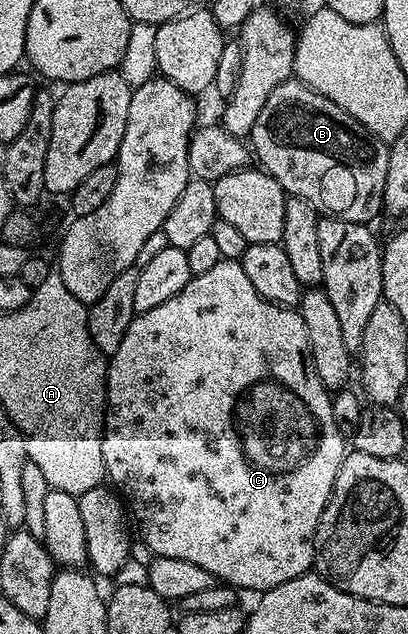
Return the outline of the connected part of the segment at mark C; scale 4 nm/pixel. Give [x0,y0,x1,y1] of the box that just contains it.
[101,260,345,592]

